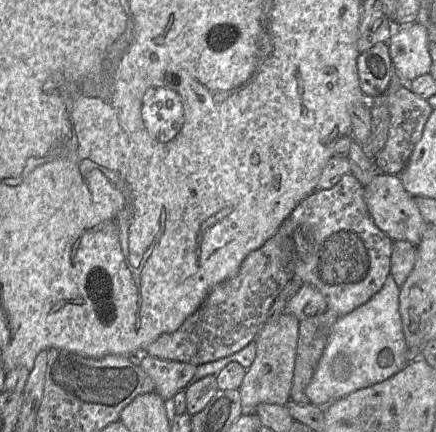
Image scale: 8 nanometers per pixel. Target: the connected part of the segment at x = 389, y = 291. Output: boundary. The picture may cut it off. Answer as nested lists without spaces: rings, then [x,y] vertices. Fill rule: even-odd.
[[[390,273],[383,287],[367,302],[334,323],[327,345],[305,389],[309,403],[325,408],[331,402],[358,389],[382,382],[408,363],[408,346],[399,312],[400,287]]]

